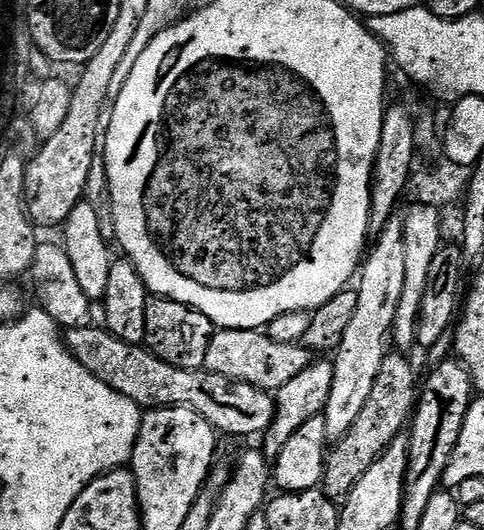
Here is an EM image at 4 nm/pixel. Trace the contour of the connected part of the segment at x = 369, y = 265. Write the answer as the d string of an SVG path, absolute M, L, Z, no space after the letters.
M400 215L388 220L384 230L375 238L376 246L374 241L358 270L358 307L354 319L350 319L350 327L346 327L346 335L342 335L340 348L335 350L334 383L322 414L329 434L336 439L342 438L362 415L366 399L370 399L370 391L374 391L374 379L378 379L378 371L382 371L382 363L390 352L394 315L398 299L402 299L402 287L406 287L404 220Z

